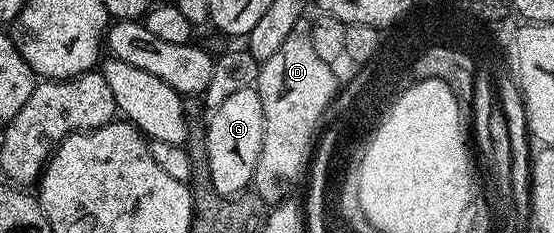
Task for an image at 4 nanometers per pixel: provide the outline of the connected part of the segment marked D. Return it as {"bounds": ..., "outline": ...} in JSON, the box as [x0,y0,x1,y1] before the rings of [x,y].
{"bounds":[251,21,339,205],"outline":[[[302,21],[291,29],[287,41],[261,63],[256,88],[263,101],[263,149],[255,165],[251,184],[265,205],[276,205],[301,178],[306,178],[314,156],[315,140],[322,130],[321,118],[329,111],[339,92],[334,64],[322,61],[311,49],[309,23]]]}

